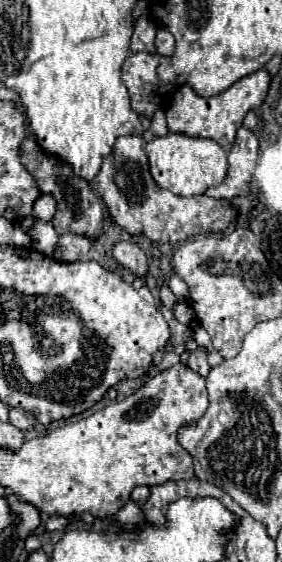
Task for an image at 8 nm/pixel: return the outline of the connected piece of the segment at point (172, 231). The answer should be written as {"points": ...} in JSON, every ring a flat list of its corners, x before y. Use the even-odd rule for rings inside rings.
{"points":[[121,136,117,138,113,152,103,160,97,174,97,192,105,202,113,222,133,236,143,234,153,244,183,242,197,234,223,232,237,218,237,210,229,200,209,198,209,196,175,196,155,184,149,174,145,140,141,136]]}

